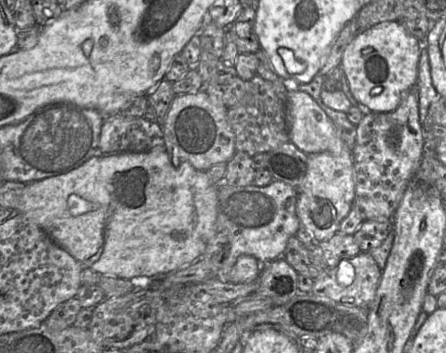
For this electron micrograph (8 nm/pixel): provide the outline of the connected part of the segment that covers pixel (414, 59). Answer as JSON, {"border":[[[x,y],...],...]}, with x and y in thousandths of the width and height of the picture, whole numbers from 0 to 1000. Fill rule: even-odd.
{"border":[[[865,59],[805,91],[787,113],[767,150],[765,193],[778,221],[783,255],[800,289],[823,300],[834,317],[874,317],[892,303],[910,261],[930,244],[939,156],[939,113],[919,99],[895,59]],[[841,246],[854,246],[857,261],[839,272],[832,252]]]}

